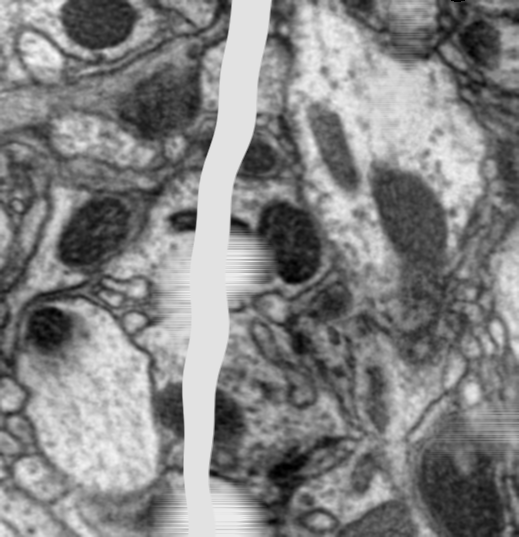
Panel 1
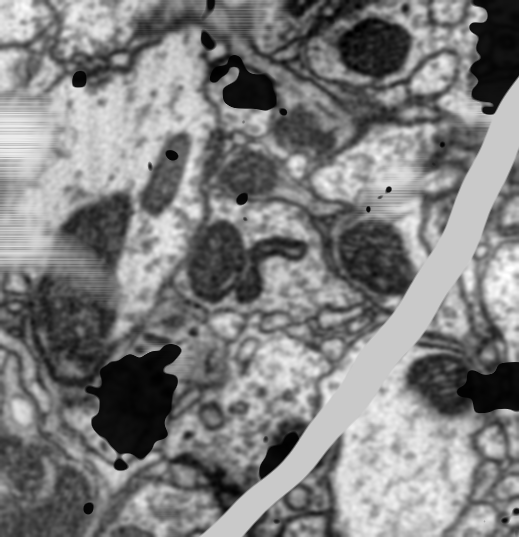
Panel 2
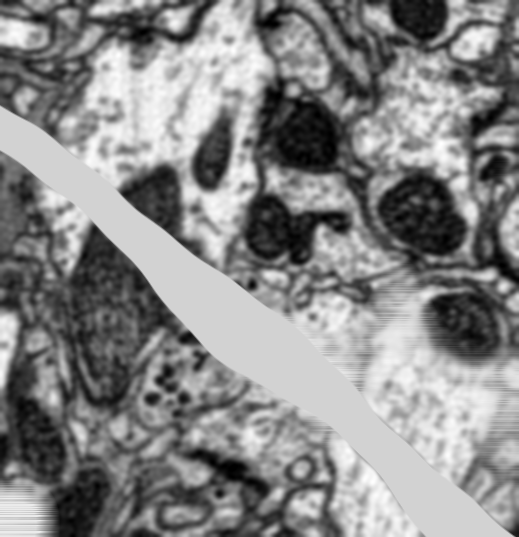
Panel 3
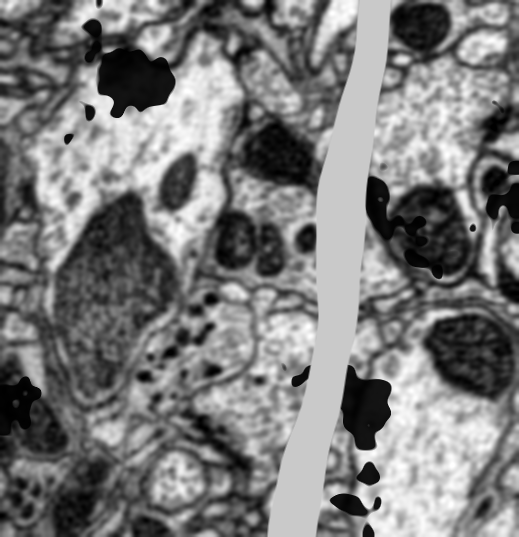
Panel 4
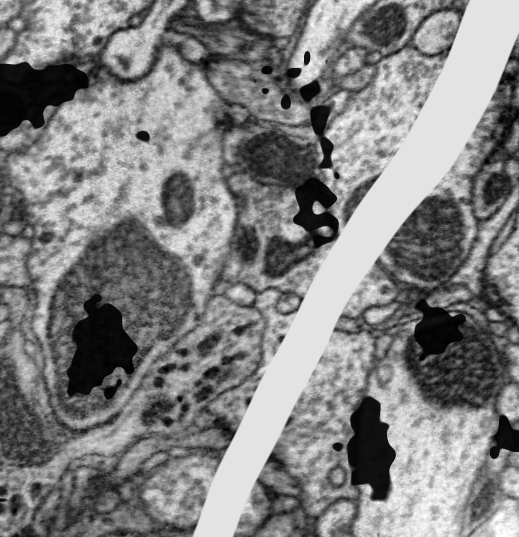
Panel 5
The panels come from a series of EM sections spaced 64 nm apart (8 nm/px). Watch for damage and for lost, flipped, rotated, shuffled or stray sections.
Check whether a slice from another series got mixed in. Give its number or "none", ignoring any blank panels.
none

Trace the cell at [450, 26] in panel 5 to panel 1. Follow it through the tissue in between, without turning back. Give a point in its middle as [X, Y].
[44, 62]

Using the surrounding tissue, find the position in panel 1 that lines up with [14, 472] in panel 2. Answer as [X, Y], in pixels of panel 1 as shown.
[490, 448]

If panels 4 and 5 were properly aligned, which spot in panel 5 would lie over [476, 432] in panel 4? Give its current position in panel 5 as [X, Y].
[468, 435]

